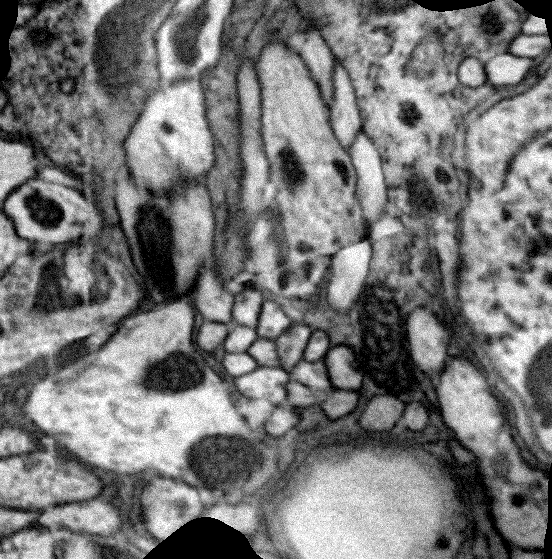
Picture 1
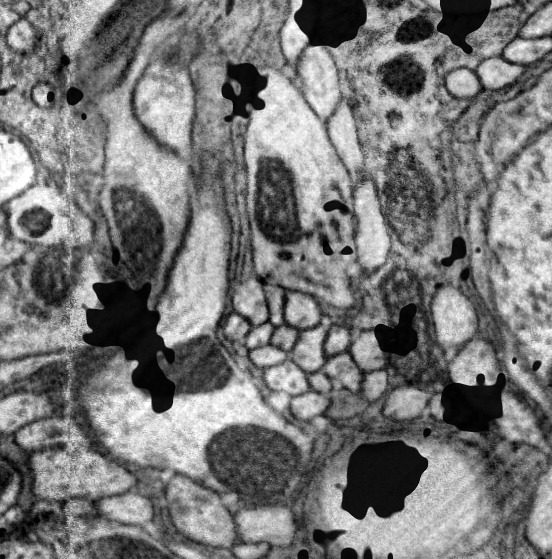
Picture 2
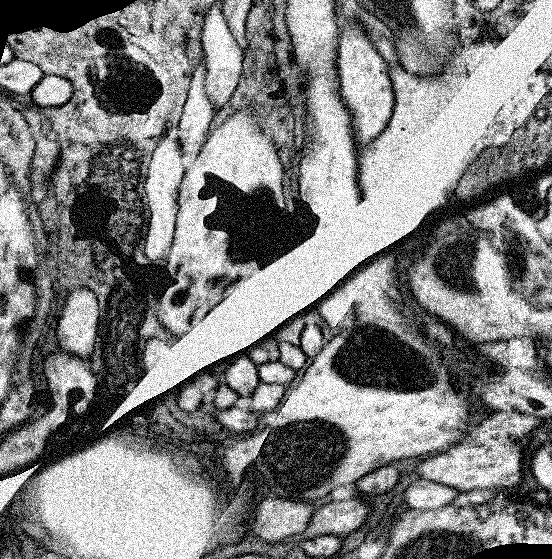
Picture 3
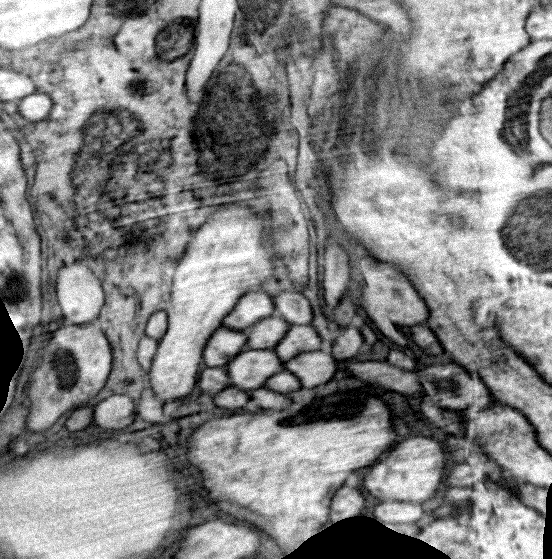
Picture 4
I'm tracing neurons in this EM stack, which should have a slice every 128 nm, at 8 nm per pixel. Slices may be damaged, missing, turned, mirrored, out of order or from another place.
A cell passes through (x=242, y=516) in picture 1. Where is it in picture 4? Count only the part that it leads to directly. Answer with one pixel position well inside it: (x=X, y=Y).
(x=215, y=544)

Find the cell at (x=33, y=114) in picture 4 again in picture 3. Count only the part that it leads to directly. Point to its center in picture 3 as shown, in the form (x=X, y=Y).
(x=53, y=91)

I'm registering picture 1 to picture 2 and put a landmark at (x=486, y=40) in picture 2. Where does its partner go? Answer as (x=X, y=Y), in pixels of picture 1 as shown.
(x=504, y=34)

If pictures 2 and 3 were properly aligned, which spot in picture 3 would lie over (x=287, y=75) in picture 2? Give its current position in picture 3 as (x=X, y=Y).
(x=250, y=90)

